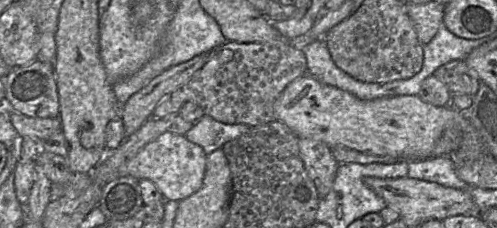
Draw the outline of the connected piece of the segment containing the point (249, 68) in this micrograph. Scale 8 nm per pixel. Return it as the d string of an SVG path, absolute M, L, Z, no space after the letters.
M226 41L213 49L210 59L183 86L165 96L155 107L151 118L163 118L178 113L181 106L192 101L198 104L206 115L226 124L247 124L256 126L274 119L273 105L283 89L297 77L307 74L305 54L286 42L277 43L237 43Z

